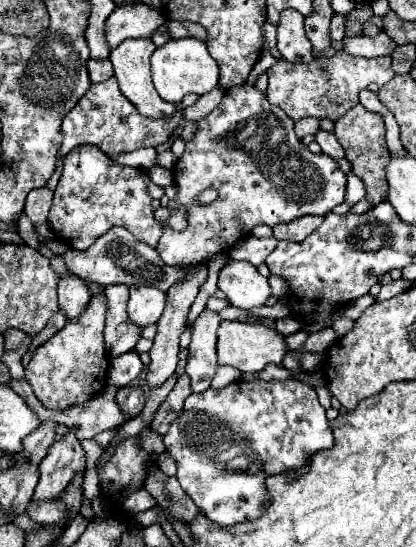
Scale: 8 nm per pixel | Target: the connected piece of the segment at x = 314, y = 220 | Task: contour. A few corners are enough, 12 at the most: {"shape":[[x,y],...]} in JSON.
{"shape":[[302,216],[274,226],[276,240],[302,242],[322,216]]}

